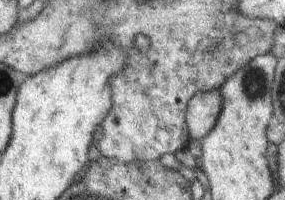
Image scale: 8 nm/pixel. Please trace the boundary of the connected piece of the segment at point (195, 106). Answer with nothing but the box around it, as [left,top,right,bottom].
[186,87,222,141]

